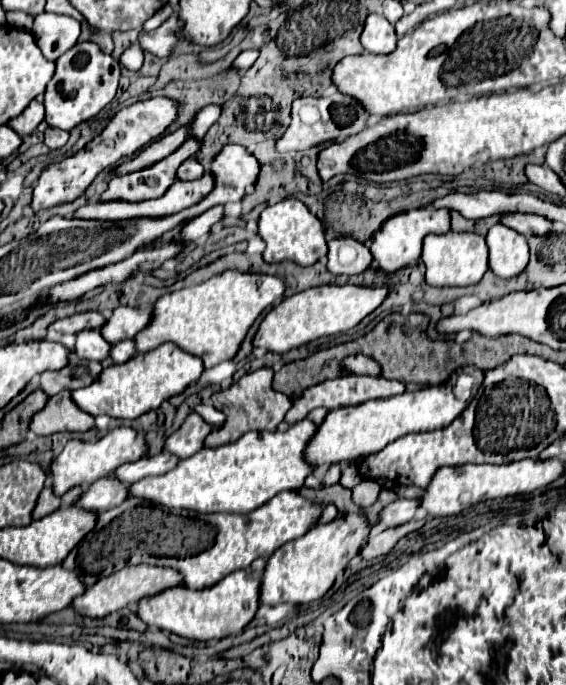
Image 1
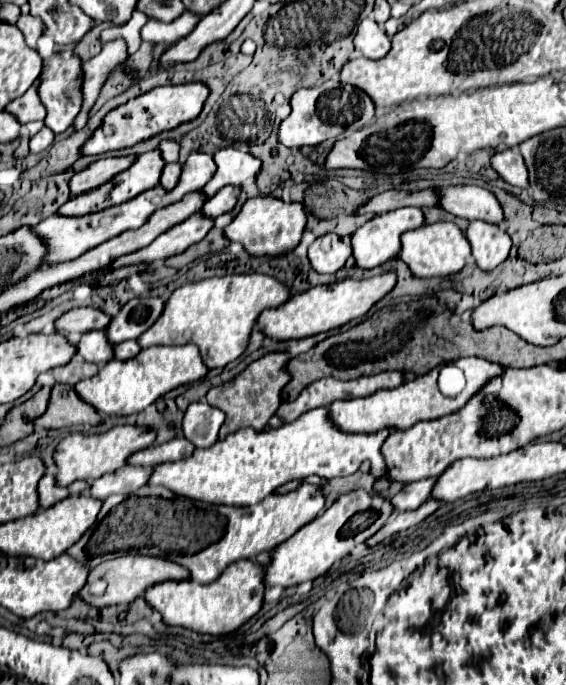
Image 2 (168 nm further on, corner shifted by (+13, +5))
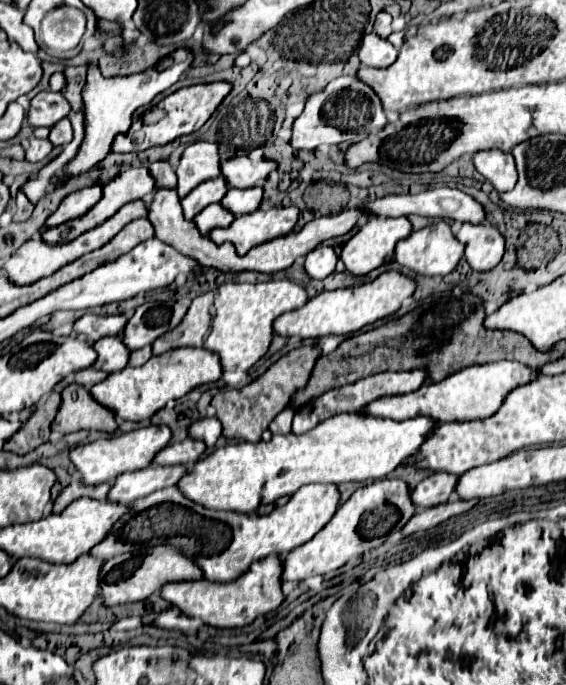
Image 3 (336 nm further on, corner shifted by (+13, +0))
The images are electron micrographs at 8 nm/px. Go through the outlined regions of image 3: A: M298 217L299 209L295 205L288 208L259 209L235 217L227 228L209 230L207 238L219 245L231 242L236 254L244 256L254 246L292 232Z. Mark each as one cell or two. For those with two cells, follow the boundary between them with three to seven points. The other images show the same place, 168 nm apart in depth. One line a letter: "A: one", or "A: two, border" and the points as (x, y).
A: one

